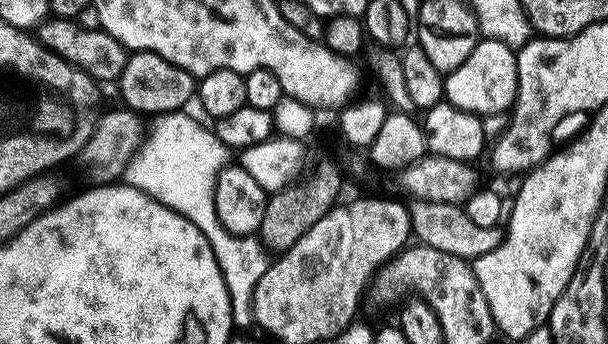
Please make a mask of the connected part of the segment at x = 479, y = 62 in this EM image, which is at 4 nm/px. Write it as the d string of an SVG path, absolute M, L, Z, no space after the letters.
M488 39L478 40L475 51L467 55L467 59L458 67L454 73L445 77L444 100L448 104L459 107L468 113L486 115L485 113L501 113L512 110L517 99L517 55L510 46L501 41L491 41Z

